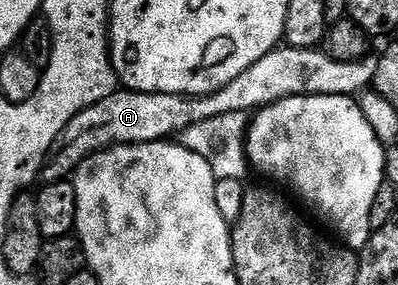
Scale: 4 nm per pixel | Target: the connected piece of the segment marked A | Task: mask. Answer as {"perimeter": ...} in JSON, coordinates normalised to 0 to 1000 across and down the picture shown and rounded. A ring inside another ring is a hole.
{"perimeter":[[[709,158],[653,200],[643,228],[613,242],[613,256],[593,270],[593,284],[563,298],[563,312],[530,333],[415,333],[294,312],[226,379],[211,379],[178,421],[153,484],[153,498],[176,516],[176,530],[166,530],[166,558],[146,558],[146,572],[133,572],[136,586],[121,572],[113,579],[126,593],[126,614],[151,614],[163,632],[156,600],[166,600],[166,572],[186,558],[193,589],[204,589],[214,565],[206,544],[226,554],[236,540],[226,523],[236,516],[236,488],[246,488],[249,530],[296,512],[286,488],[322,488],[329,502],[405,502],[430,481],[455,477],[482,439],[503,439],[508,425],[523,425],[533,411],[606,389],[628,396],[736,333],[889,340],[902,330],[897,319],[937,295],[950,214],[952,196],[937,186],[884,214],[844,214],[809,172]]]}

